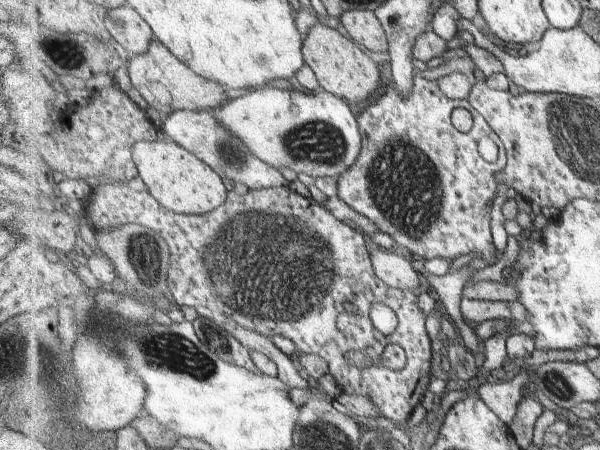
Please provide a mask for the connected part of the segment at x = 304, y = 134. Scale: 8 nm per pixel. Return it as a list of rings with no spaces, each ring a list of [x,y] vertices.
[[[258,86],[253,92],[228,100],[212,111],[234,138],[244,142],[266,164],[291,168],[313,178],[338,178],[352,167],[363,147],[358,117],[352,114],[349,105],[344,98],[328,93],[323,87],[300,92],[293,88]]]

